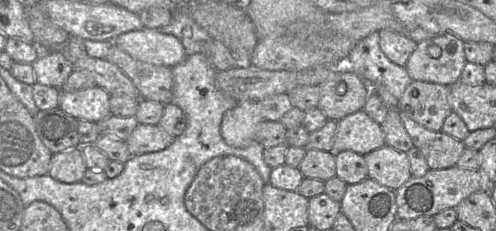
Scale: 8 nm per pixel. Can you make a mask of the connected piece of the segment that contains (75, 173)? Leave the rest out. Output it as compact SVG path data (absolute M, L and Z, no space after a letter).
M81 148L54 153L51 157L48 175L62 183L77 183L87 171Z

